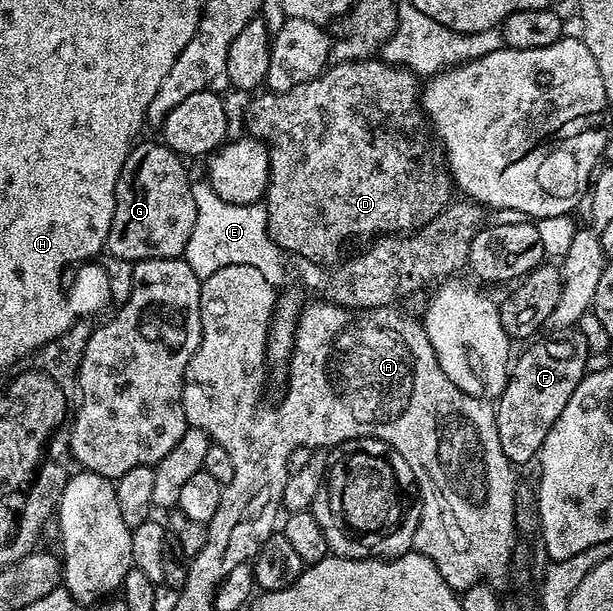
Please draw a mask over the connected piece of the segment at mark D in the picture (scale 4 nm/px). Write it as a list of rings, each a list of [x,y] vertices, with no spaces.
[[[377,57],[361,60],[342,60],[339,66],[331,65],[322,71],[318,78],[308,80],[304,84],[296,84],[283,94],[273,92],[259,93],[254,103],[246,110],[246,126],[249,137],[256,138],[265,144],[270,152],[270,183],[266,185],[264,205],[268,212],[268,228],[270,239],[274,241],[287,255],[306,258],[319,264],[333,263],[338,253],[345,248],[346,242],[353,238],[373,239],[375,236],[402,236],[407,232],[419,230],[441,214],[452,201],[452,179],[450,168],[446,164],[446,156],[442,143],[432,133],[427,119],[422,112],[420,101],[420,79],[411,70],[403,66],[393,66],[379,60]]]

